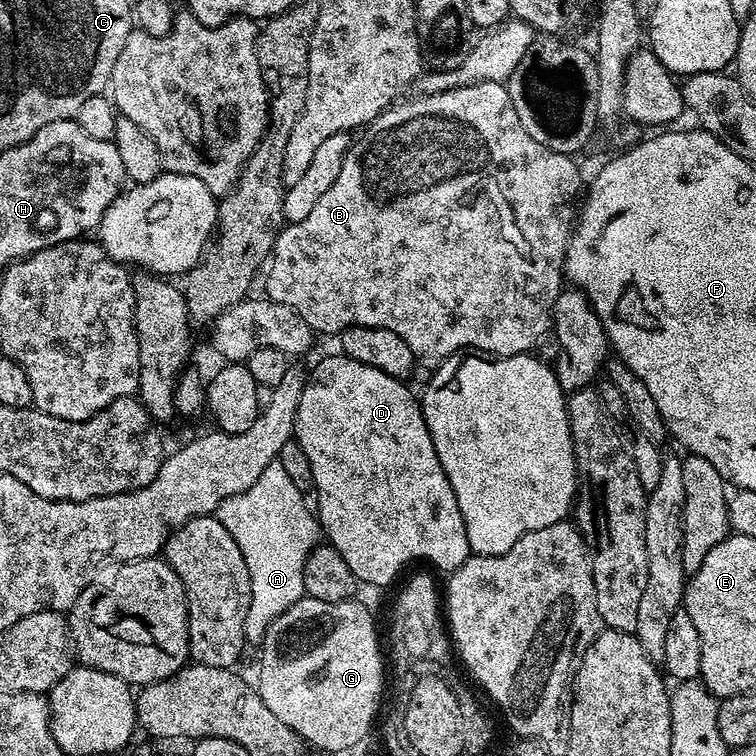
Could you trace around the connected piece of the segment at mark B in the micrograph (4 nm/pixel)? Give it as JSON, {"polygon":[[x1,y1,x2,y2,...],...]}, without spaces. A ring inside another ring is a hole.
{"polygon":[[478,82,433,96,420,94,417,97,417,100,412,100,409,104,393,103,367,125,362,132,364,137,357,144,355,141,344,155,342,170,338,173,334,186,330,186,330,190,322,194,322,199,314,205,310,215,302,218,302,222,285,223,280,229,280,233,276,235,276,244,272,247,272,266,264,280,263,295,302,314,304,321,316,334,339,334,350,326,374,326,394,330,394,334,398,334,398,338,402,338,402,342,410,346,416,362,433,370,455,352,465,350,491,354,496,358,531,353,536,343,549,335,553,327,552,311,566,280,564,259,568,241,572,239,574,231,574,205,582,192,580,168,572,161,575,159,569,153,550,150,542,146,542,142,534,142,534,138,526,134,526,128,522,126,522,122,518,122,518,114,514,114,514,106,504,84]]}

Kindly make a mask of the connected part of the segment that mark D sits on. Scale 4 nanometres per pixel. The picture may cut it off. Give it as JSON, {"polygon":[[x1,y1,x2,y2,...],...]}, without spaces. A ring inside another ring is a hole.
{"polygon":[[343,354,328,356,316,364,316,369,305,379,302,390,302,402,298,402,296,415,296,431,294,438,306,450,306,458,310,458,312,467,312,486,316,504,314,512,320,522,327,543,346,558,346,566,356,575,357,581,364,584,388,584,411,560,429,560,431,567,445,568,451,574,458,566,468,561,470,549,466,538,466,526,462,522,462,510,458,510,458,498,454,498,454,490,450,486,450,478,446,478,446,470,442,470,442,462,438,462,438,454,434,450,434,442,430,438,430,430,424,421,424,410,414,395,413,389,405,381,396,380,390,374,382,374,382,370,374,370,374,366,362,366,362,362,354,362,354,358]]}

